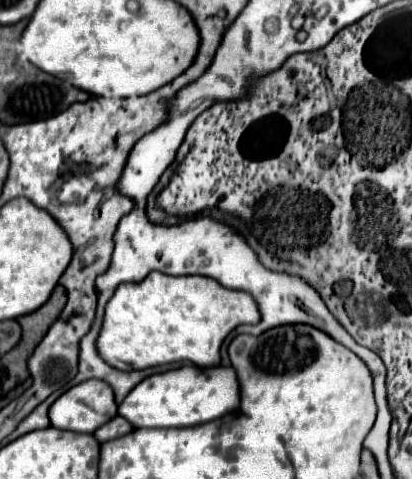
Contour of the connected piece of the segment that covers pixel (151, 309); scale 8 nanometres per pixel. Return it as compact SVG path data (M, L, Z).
M153 271L141 283L125 283L115 289L105 307L103 327L97 337L97 353L109 367L119 371L135 371L179 361L189 361L197 367L213 367L221 361L219 349L223 339L243 323L259 323L257 305L249 295L241 291L225 291L225 287L209 277L169 277Z

